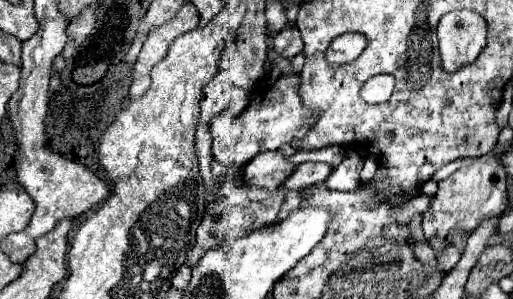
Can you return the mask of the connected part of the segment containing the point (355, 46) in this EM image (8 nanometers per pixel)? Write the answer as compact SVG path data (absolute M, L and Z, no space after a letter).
M348 32L332 40L332 44L326 50L326 60L328 64L350 64L362 54L364 48L366 48L366 38L358 32Z

